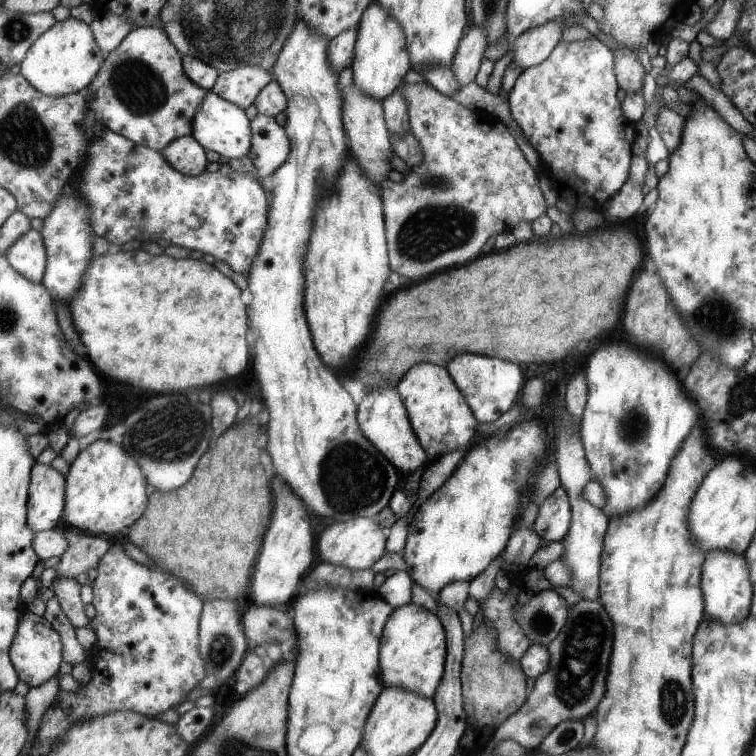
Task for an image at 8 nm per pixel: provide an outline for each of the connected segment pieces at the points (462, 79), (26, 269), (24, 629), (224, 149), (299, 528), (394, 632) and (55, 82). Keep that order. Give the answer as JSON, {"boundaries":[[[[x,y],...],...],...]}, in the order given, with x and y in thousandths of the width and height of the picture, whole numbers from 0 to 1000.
{"boundaries":[[[[622,34],[620,42],[610,50],[603,71],[595,86],[597,95],[607,114],[616,114],[628,106],[628,98],[636,85],[639,66],[642,66],[642,40],[636,34]]],[[[44,303],[28,310],[5,336],[11,347],[41,373],[53,374],[62,352],[57,312]]],[[[33,804],[29,807],[21,841],[17,843],[16,854],[12,860],[12,870],[21,885],[25,898],[30,905],[36,905],[36,910],[52,907],[60,899],[65,899],[67,894],[75,894],[78,878],[83,872],[83,856],[78,849],[78,843],[79,840],[70,833],[62,819],[46,812],[38,812]]],[[[279,118],[259,146],[253,179],[271,198],[286,201],[300,210],[323,208],[332,193],[331,159],[323,146],[286,126]]],[[[369,630],[361,632],[361,653],[366,653],[366,675],[361,675],[361,690],[356,690],[356,706],[351,706],[343,735],[339,738],[333,769],[329,770],[329,792],[337,800],[369,803],[390,788],[398,759],[411,749],[417,738],[417,720],[411,709],[411,693],[406,688],[406,672]]],[[[541,796],[520,806],[503,843],[503,899],[508,910],[525,907],[544,913],[557,923],[573,923],[586,899],[589,836],[581,817],[557,802]]],[[[91,21],[83,28],[73,28],[65,40],[41,58],[30,79],[22,86],[22,93],[54,124],[83,127],[102,123],[110,120],[131,95],[138,79],[131,67],[132,62],[128,61],[116,30]]]]}

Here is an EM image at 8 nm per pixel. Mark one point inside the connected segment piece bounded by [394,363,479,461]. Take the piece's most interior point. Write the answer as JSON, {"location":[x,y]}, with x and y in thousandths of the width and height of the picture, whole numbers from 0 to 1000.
{"location":[581,548]}

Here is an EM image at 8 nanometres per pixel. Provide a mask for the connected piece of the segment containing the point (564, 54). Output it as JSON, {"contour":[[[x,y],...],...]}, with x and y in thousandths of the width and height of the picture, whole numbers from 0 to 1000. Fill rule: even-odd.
{"contour":[[[787,48],[772,53],[747,56],[743,52],[726,74],[713,85],[689,94],[679,115],[671,123],[676,156],[712,204],[716,221],[724,228],[738,253],[738,265],[792,267],[795,274],[827,243],[832,233],[835,192],[840,185],[837,160],[821,151],[819,132],[813,127],[816,111],[811,101],[811,79],[803,61]]]}

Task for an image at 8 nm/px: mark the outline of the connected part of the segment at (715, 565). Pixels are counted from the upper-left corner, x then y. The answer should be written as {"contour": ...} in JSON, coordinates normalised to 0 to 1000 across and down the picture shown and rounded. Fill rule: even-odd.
{"contour":[[[967,728],[931,730],[927,776],[933,796],[930,820],[948,820],[962,828],[962,825],[980,823],[992,812],[996,780],[983,731],[970,733]]]}

